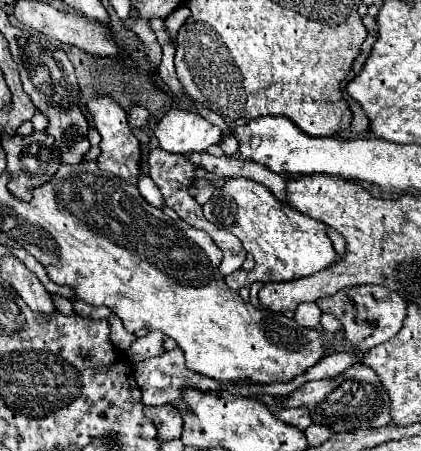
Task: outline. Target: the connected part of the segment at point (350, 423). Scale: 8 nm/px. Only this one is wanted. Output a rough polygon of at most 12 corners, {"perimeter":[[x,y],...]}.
{"perimeter":[[357,362],[305,382],[283,408],[303,406],[335,432],[391,424],[389,396]]}

